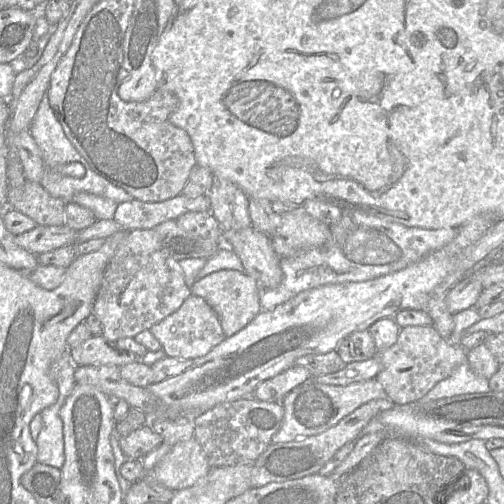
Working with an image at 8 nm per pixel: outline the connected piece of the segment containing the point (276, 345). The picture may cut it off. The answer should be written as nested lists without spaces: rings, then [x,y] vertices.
[[[478,215],[470,219],[457,228],[457,235],[451,243],[397,272],[366,281],[327,284],[312,288],[298,293],[273,310],[262,309],[243,329],[226,337],[203,356],[181,359],[166,356],[161,352],[161,355],[150,364],[152,383],[146,387],[159,400],[158,412],[154,412],[152,418],[175,418],[179,415],[192,417],[218,404],[252,396],[260,383],[295,365],[297,358],[335,350],[339,342],[351,333],[368,329],[381,318],[394,317],[401,309],[422,310],[428,313],[437,332],[450,340],[454,329],[453,315],[447,308],[446,296],[436,295],[434,289],[455,269],[464,252],[478,242],[495,221],[496,219],[489,215]]]

